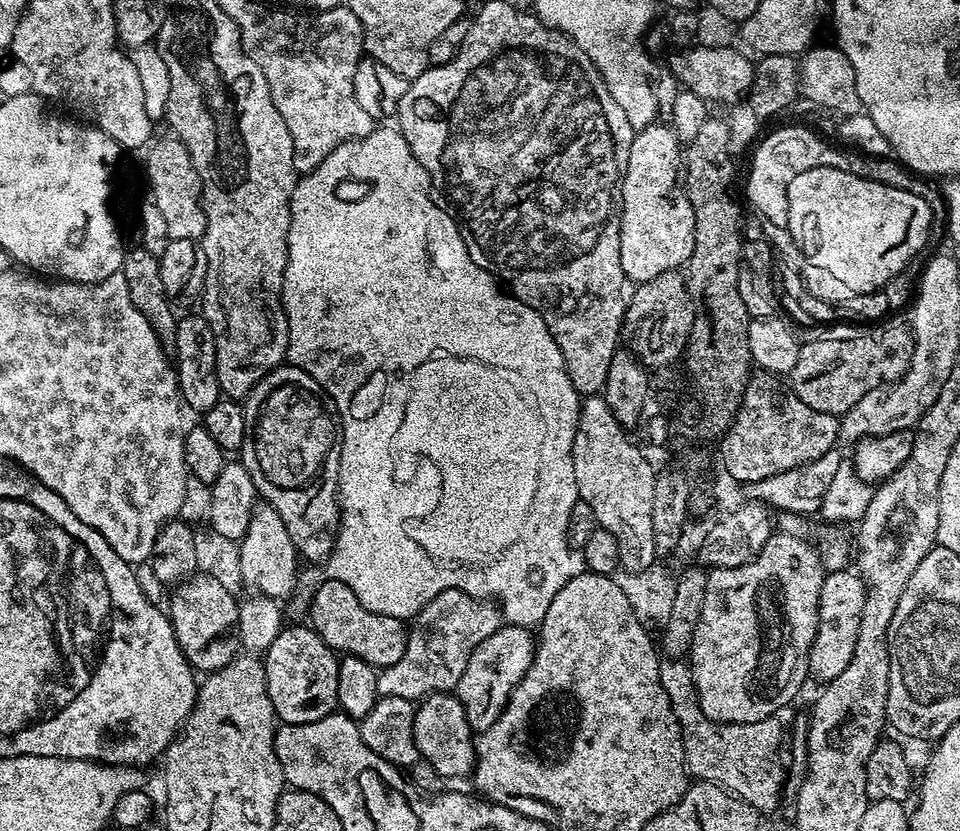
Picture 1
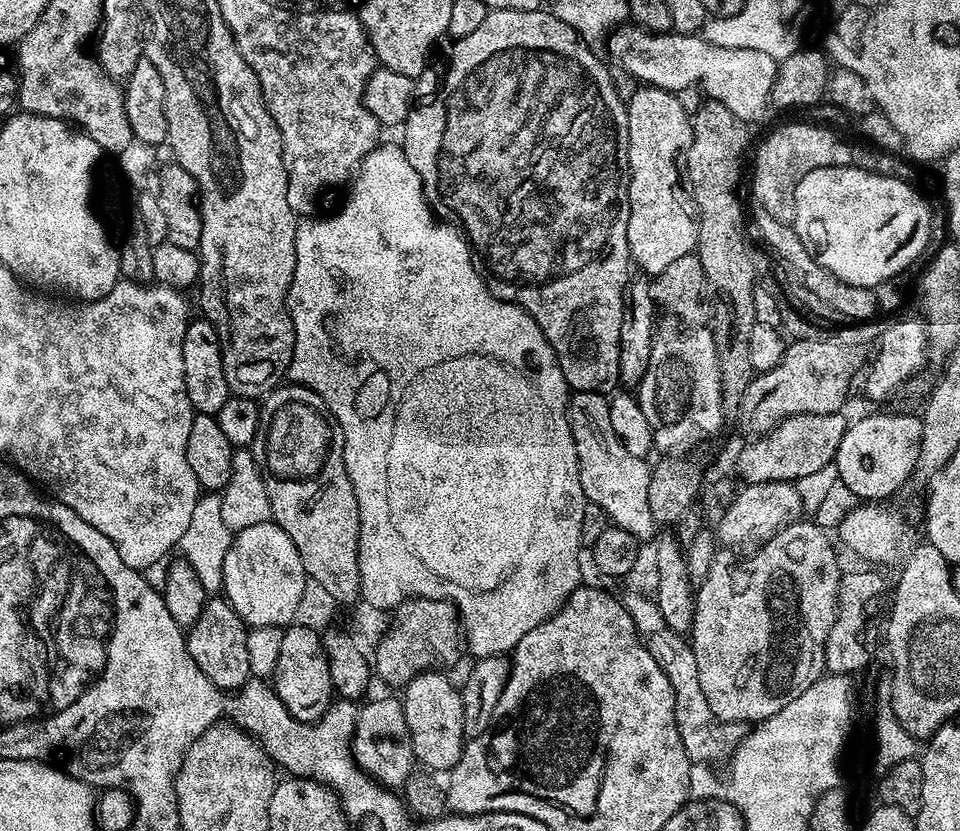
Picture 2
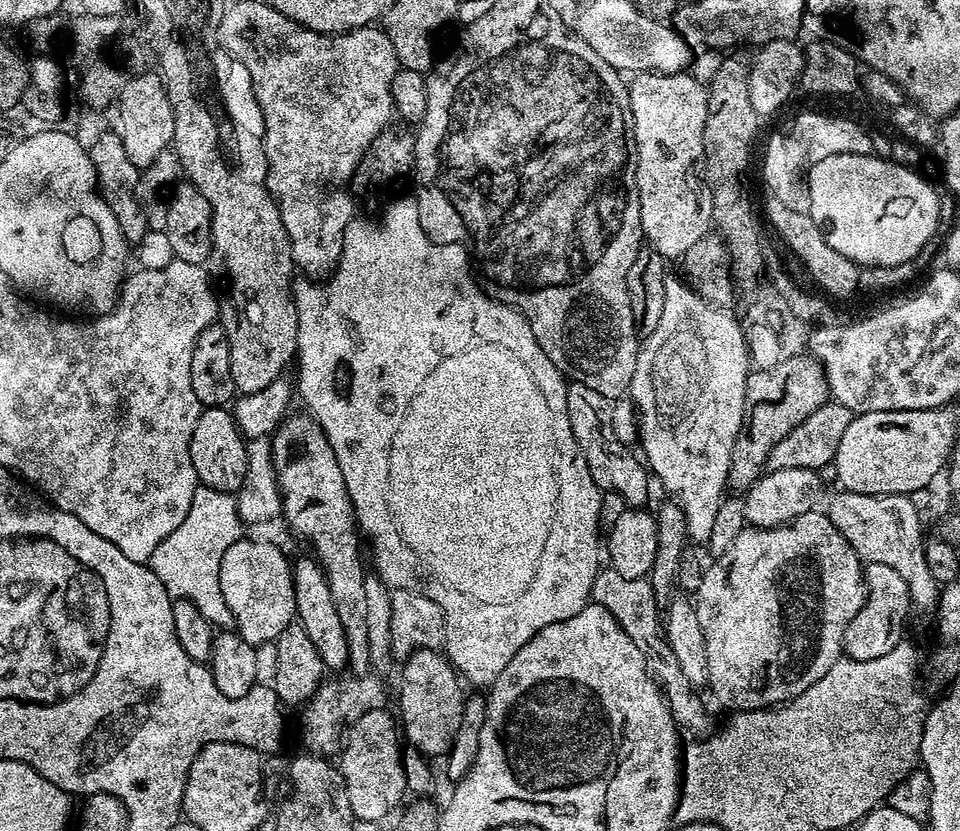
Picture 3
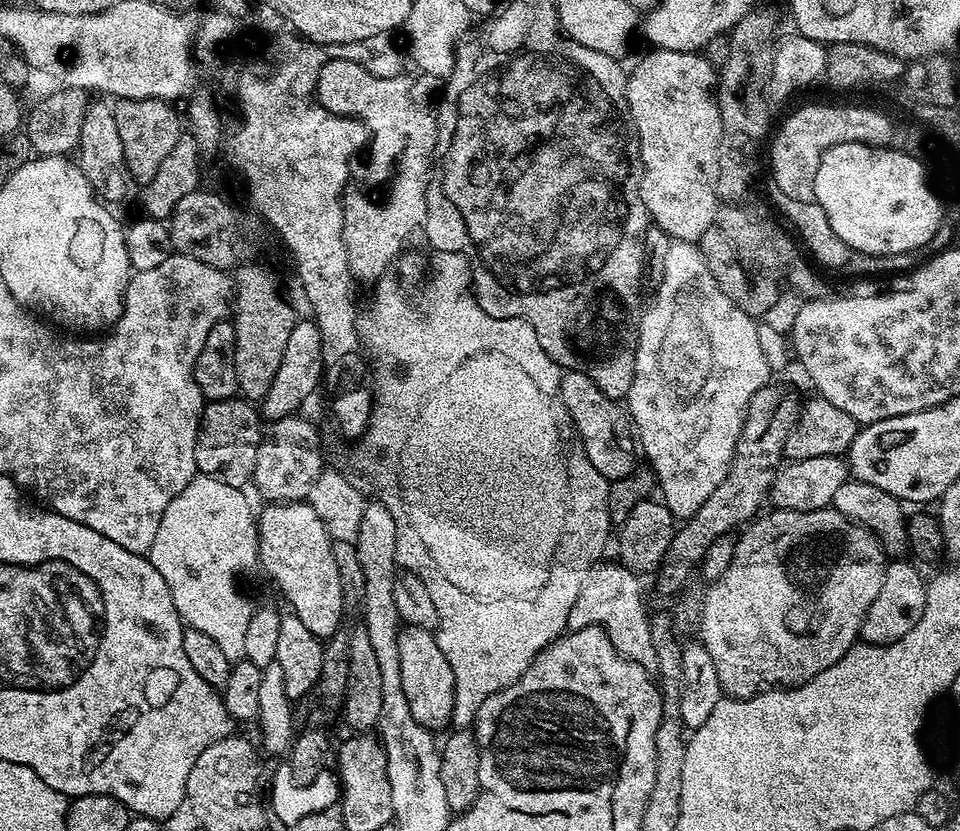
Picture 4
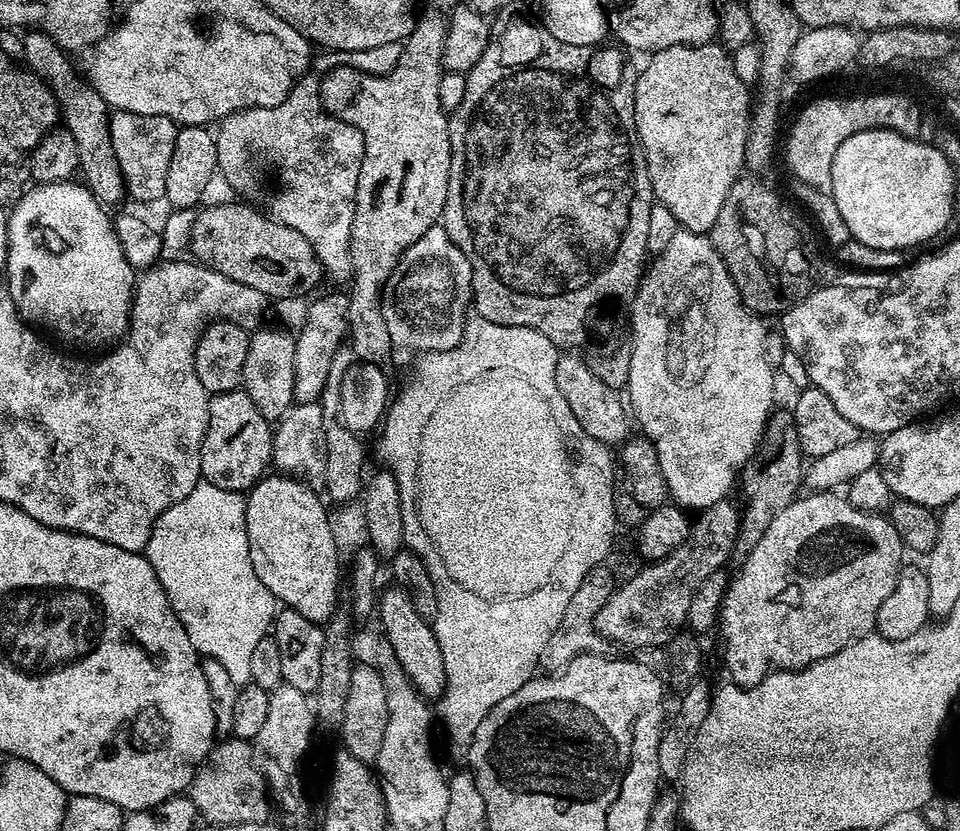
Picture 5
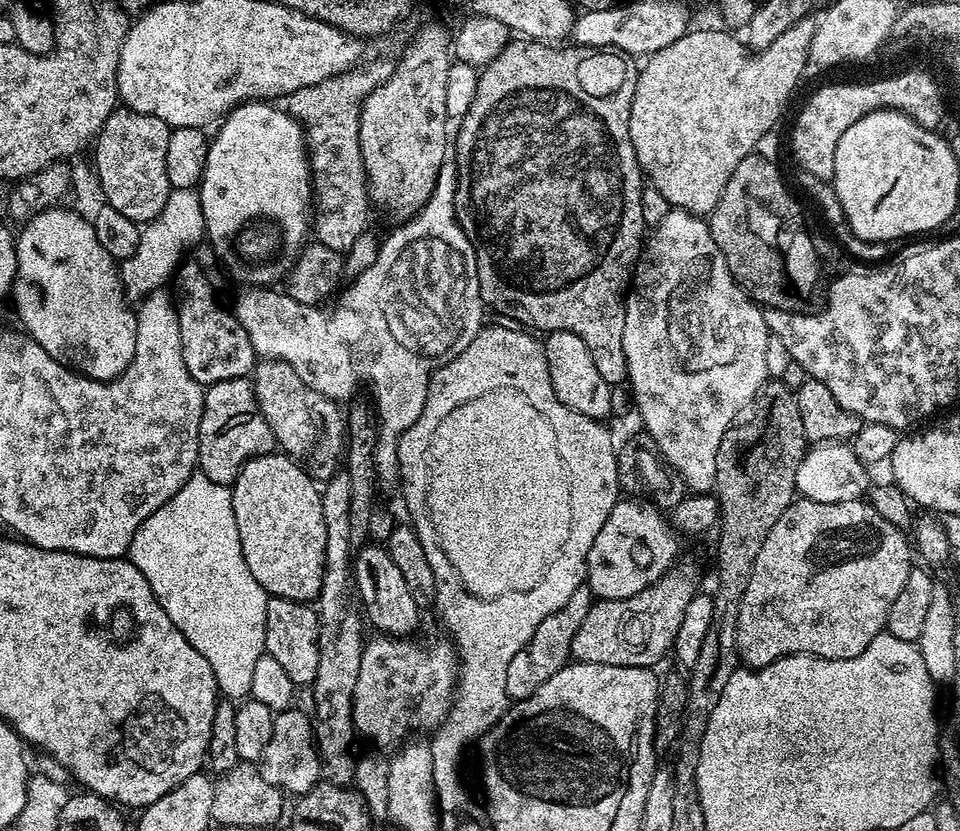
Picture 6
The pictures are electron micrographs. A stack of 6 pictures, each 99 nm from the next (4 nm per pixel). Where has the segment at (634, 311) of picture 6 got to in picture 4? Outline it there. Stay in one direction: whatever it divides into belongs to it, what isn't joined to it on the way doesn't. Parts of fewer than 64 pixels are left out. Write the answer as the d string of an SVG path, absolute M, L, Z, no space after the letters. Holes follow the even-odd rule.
M672 240L670 254L666 254L664 277L658 281L655 288L656 293L649 300L647 297L638 316L636 373L626 397L626 412L634 425L634 432L640 435L640 444L644 447L645 458L652 463L652 468L656 471L656 480L660 483L661 494L659 493L659 495L662 497L662 502L672 511L673 516L687 518L696 513L702 506L702 502L706 502L706 498L710 498L710 494L714 494L714 490L718 490L718 486L722 486L722 478L728 476L732 460L736 456L736 444L740 440L744 415L748 413L748 403L754 398L754 394L758 394L758 390L762 390L769 383L770 369L766 362L766 354L762 354L762 345L758 343L757 321L749 316L739 304L733 302L722 290L722 286L718 286L706 258L693 241Z

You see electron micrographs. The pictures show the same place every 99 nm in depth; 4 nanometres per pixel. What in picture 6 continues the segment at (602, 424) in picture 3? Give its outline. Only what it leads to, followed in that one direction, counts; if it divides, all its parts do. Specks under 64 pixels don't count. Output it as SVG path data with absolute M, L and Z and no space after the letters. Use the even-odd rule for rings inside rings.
M550 332L543 337L542 343L554 394L558 394L570 410L581 412L592 420L607 421L607 416L614 412L614 388L606 382L606 378L602 378L602 374L598 374L598 366L594 366L594 358L590 350L586 350L586 342L582 342L578 334Z

